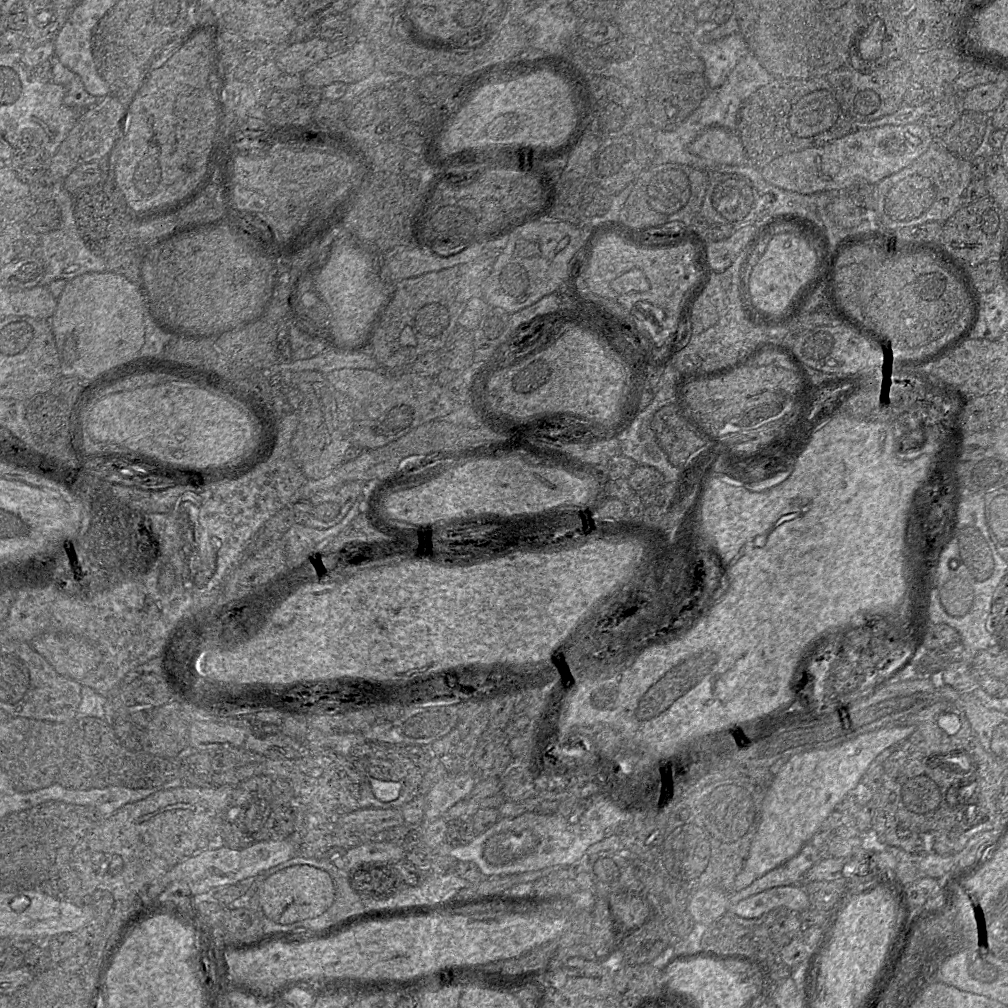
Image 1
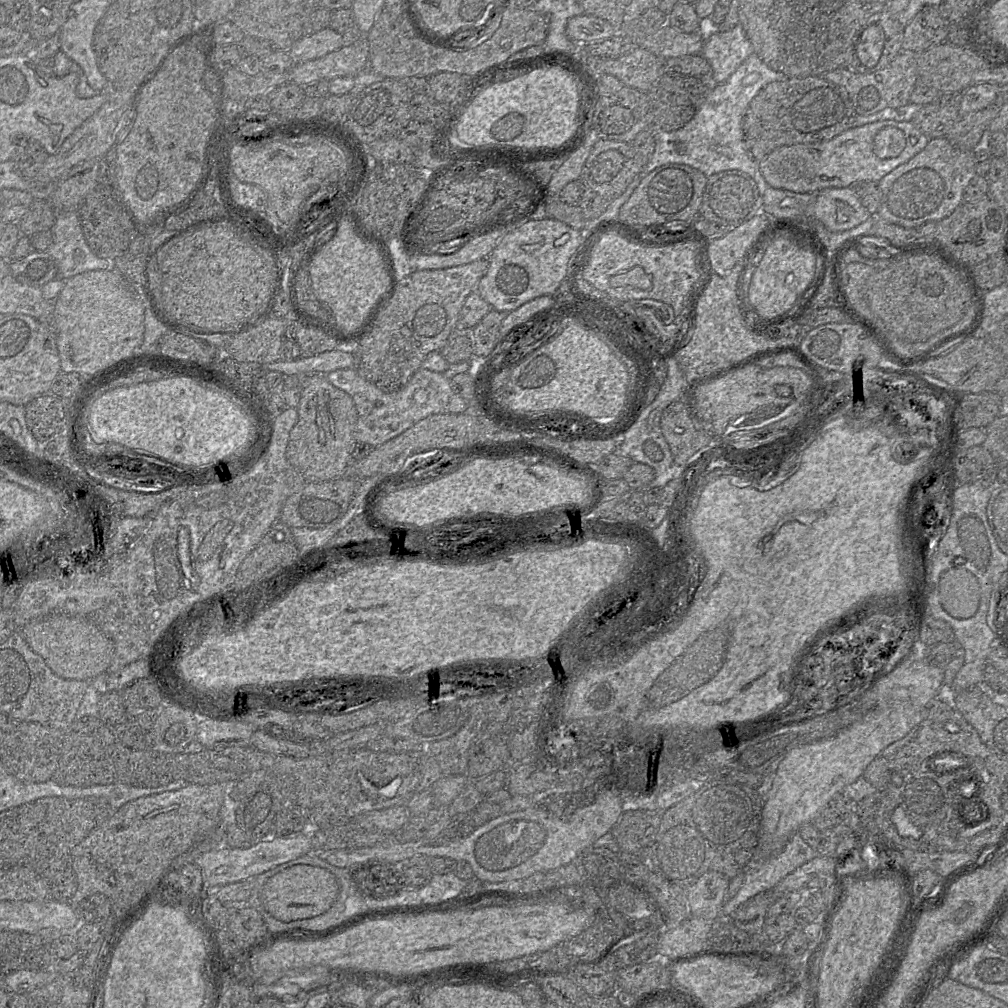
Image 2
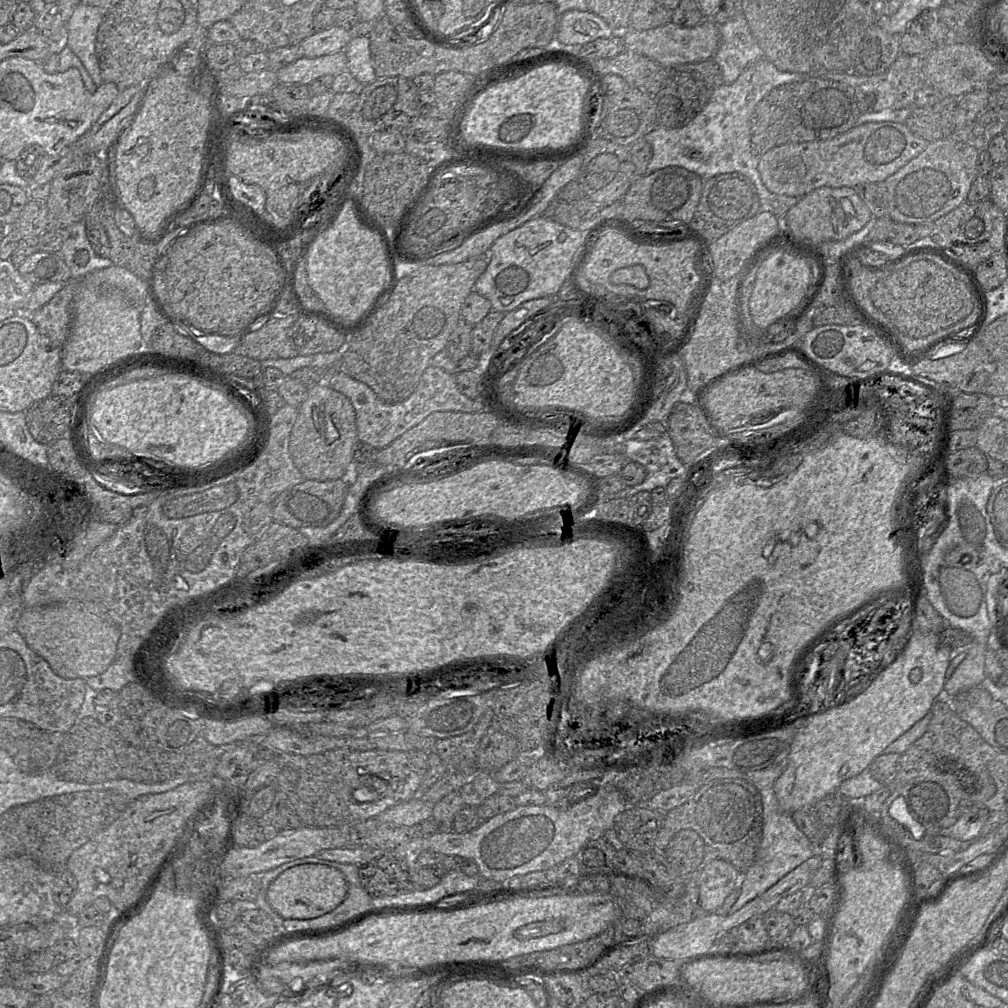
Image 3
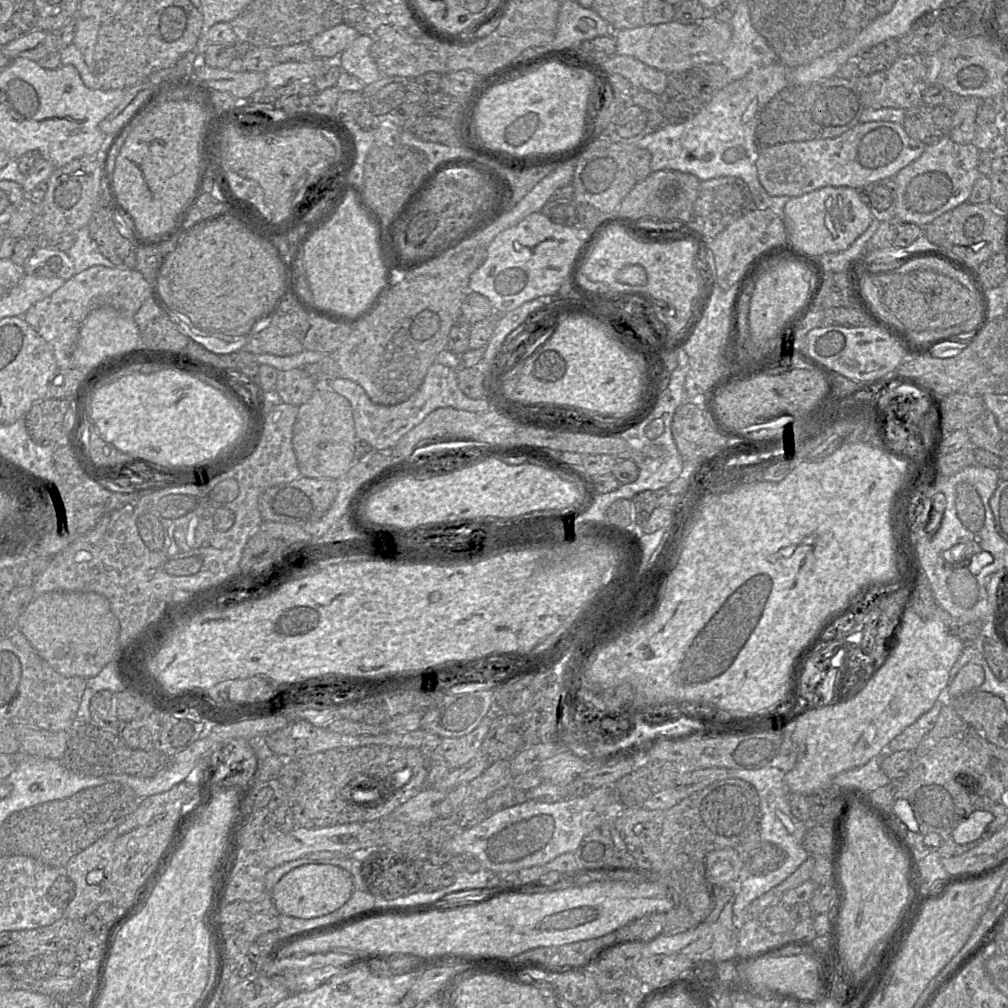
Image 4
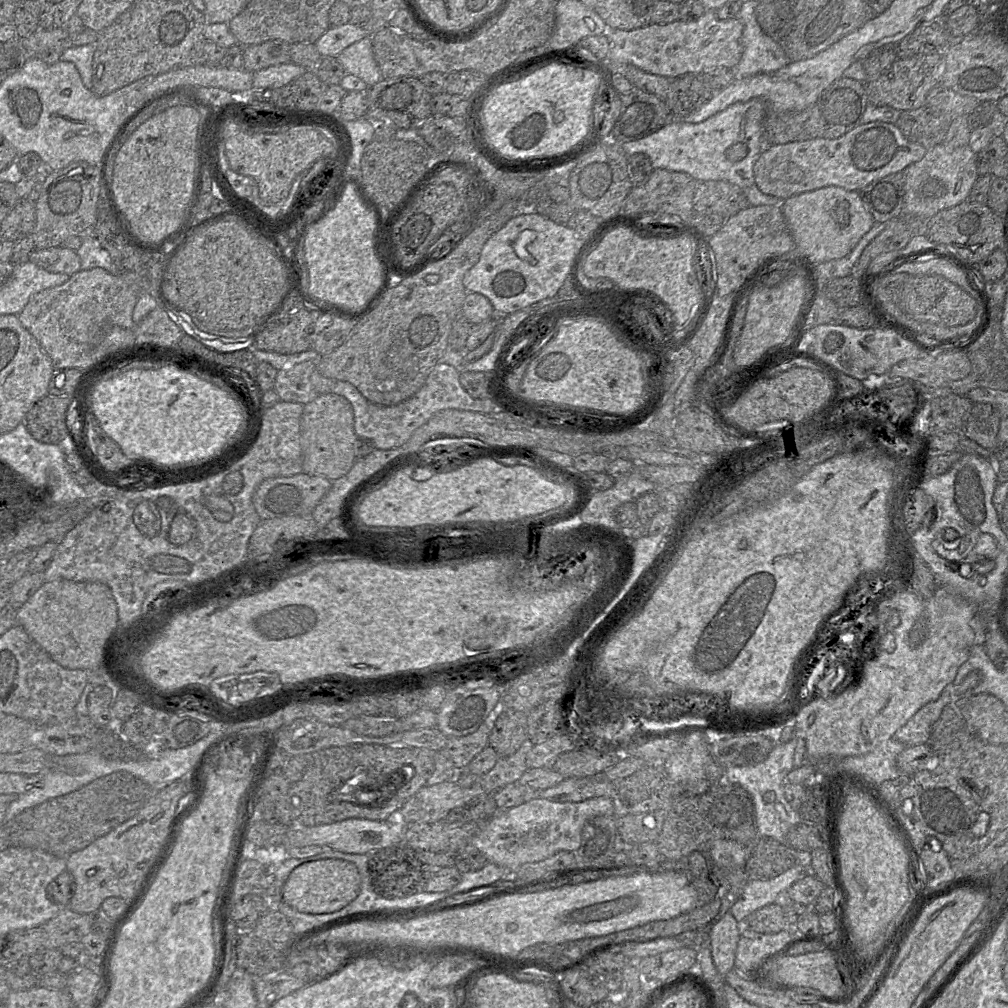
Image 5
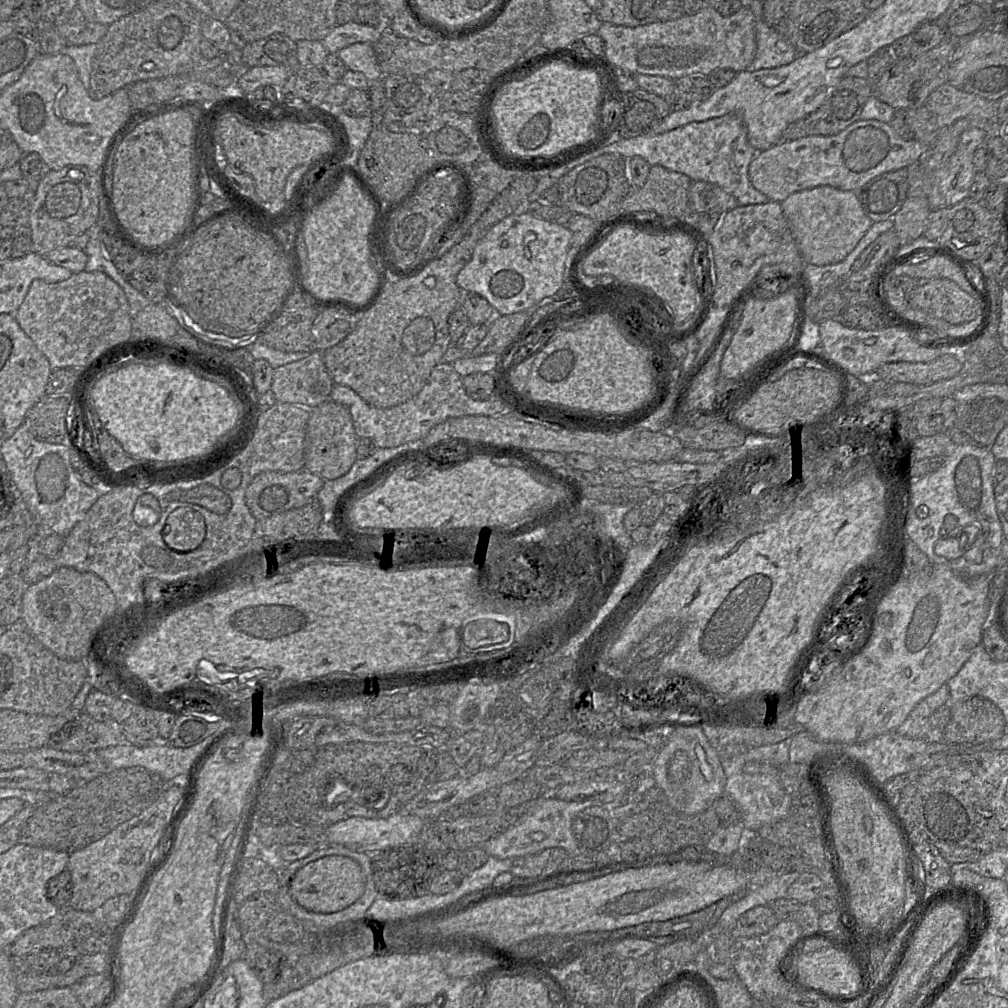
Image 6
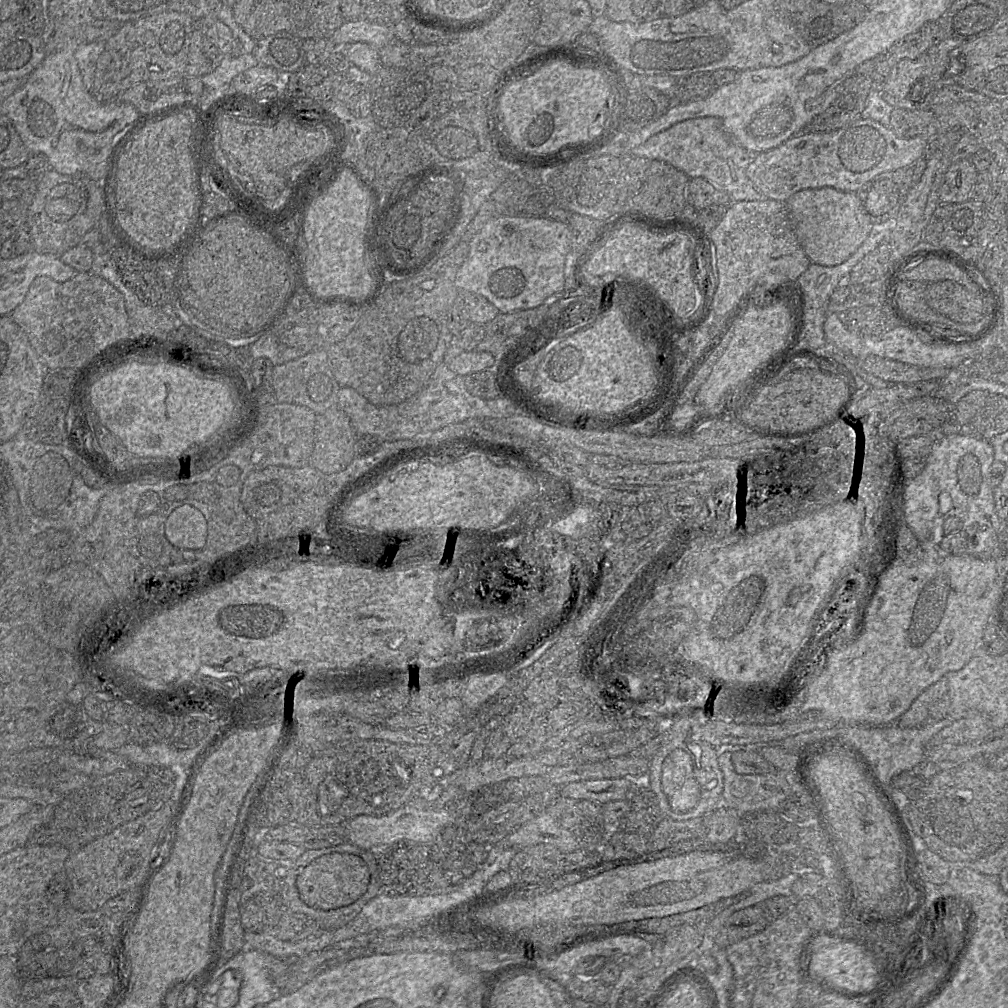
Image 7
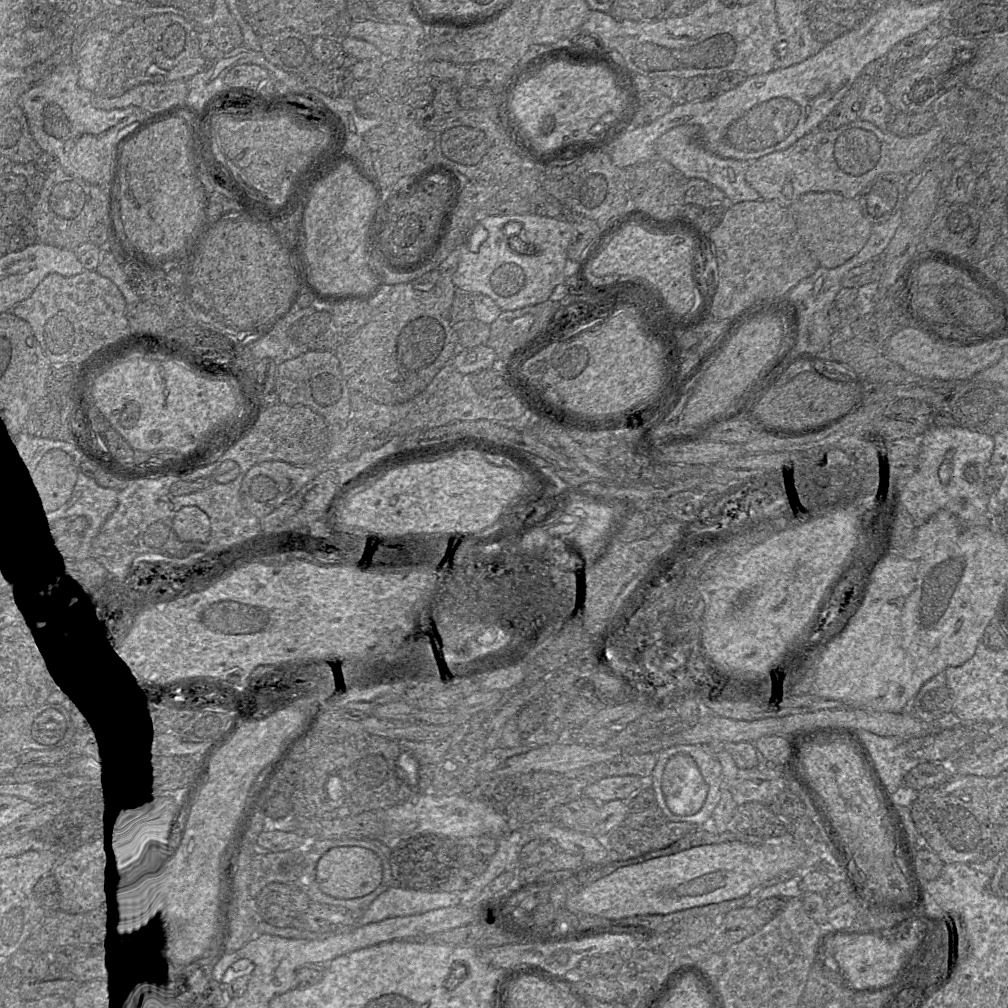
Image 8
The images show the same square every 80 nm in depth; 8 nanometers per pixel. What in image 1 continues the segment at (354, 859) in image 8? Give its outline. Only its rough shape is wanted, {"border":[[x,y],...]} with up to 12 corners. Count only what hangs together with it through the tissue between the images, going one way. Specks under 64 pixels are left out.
{"border":[[296,864],[260,886],[260,907],[278,924],[323,914],[331,876]]}

